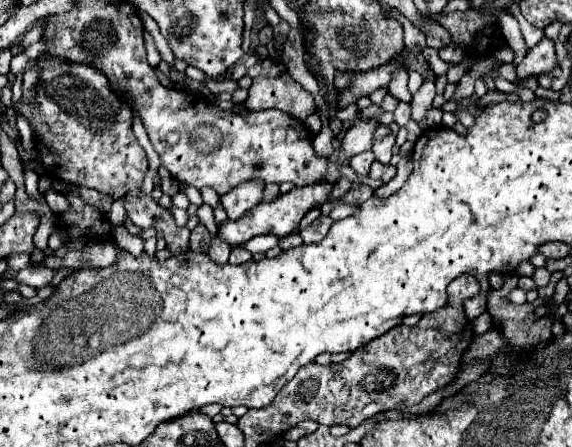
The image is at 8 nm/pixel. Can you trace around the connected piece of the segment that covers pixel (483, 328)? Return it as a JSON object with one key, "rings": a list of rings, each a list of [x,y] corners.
{"rings":[[[485,311],[473,322],[473,330],[475,334],[483,334],[492,327],[492,317]]]}

